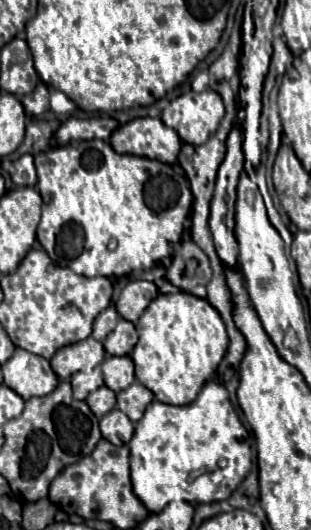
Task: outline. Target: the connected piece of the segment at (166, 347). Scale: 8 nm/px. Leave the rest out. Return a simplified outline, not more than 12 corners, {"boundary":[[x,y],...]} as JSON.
{"boundary":[[186,292],[140,316],[130,354],[156,400],[190,404],[226,354],[216,310]]}

